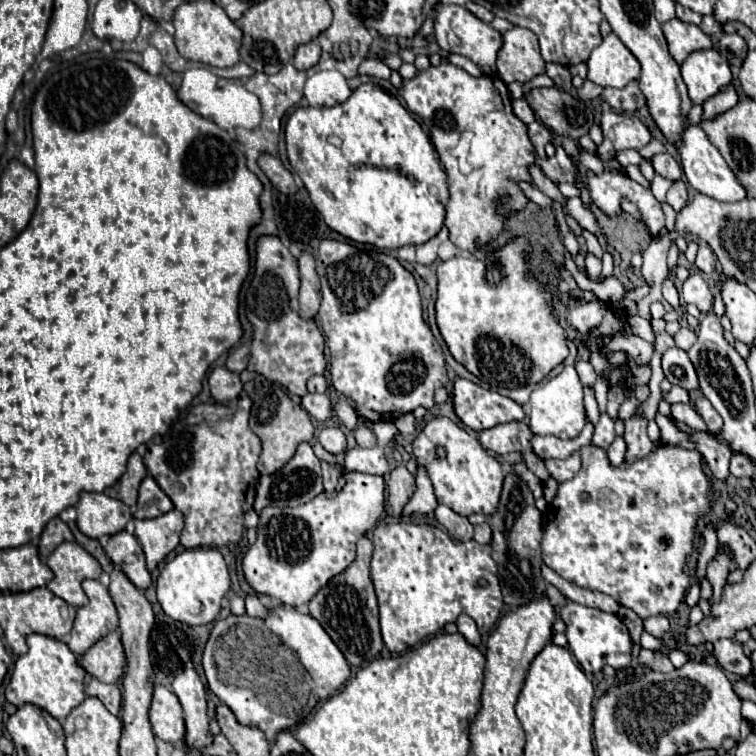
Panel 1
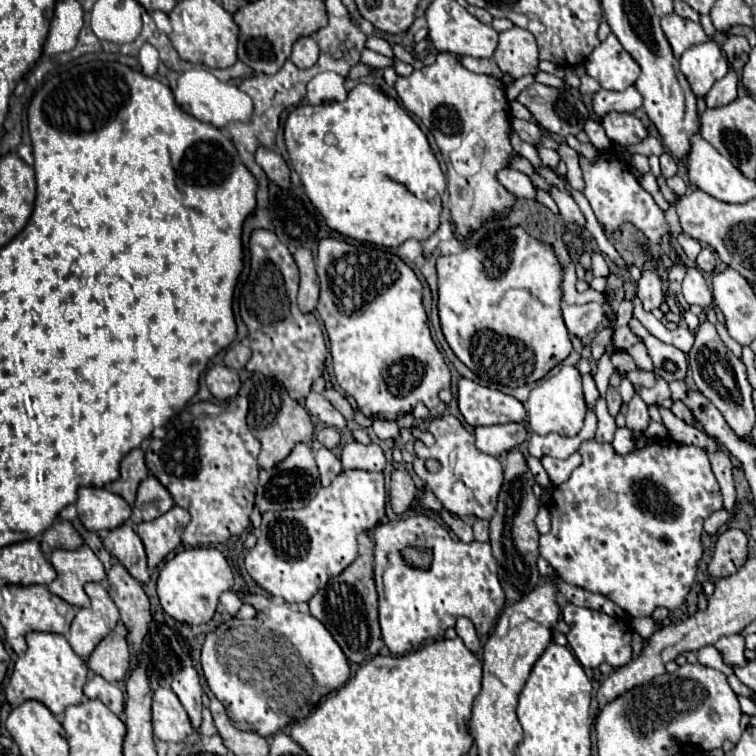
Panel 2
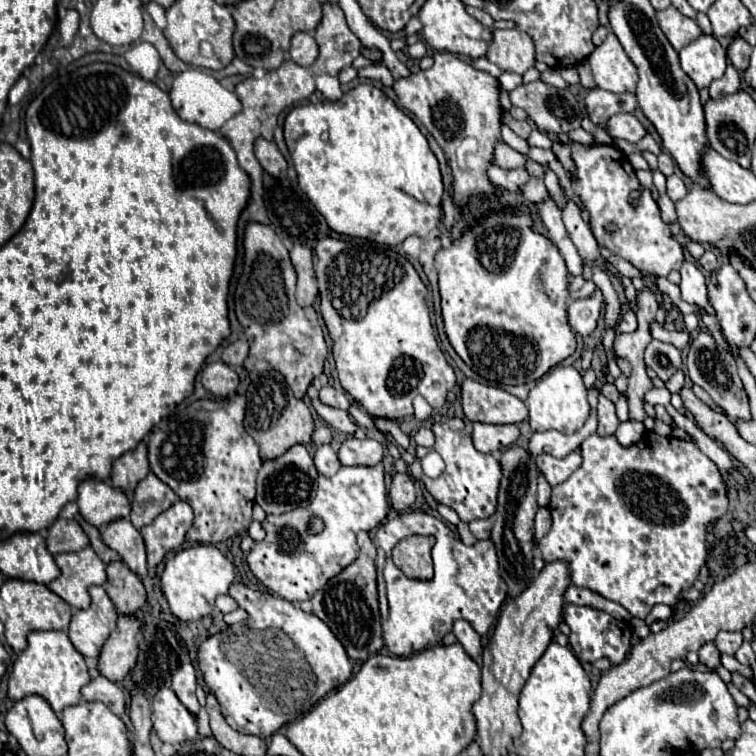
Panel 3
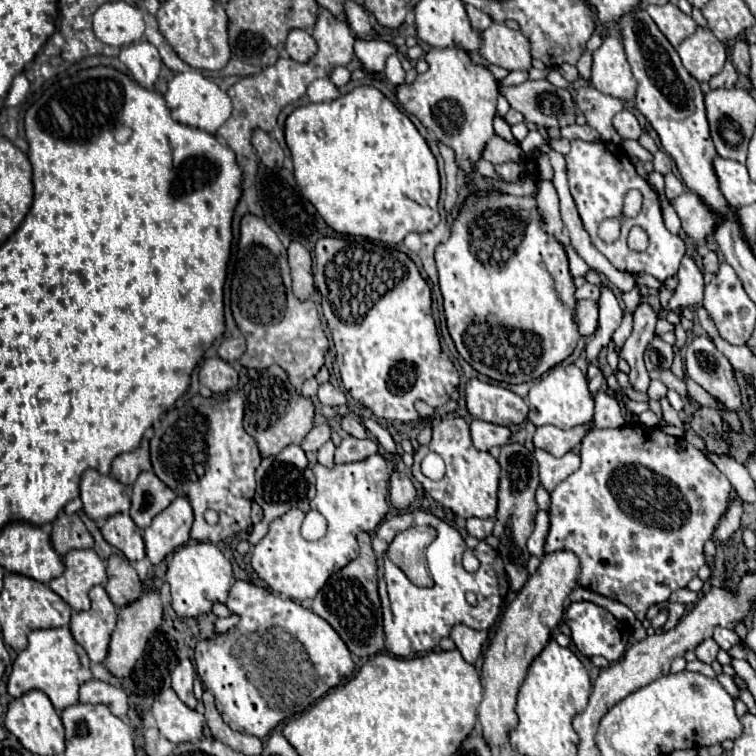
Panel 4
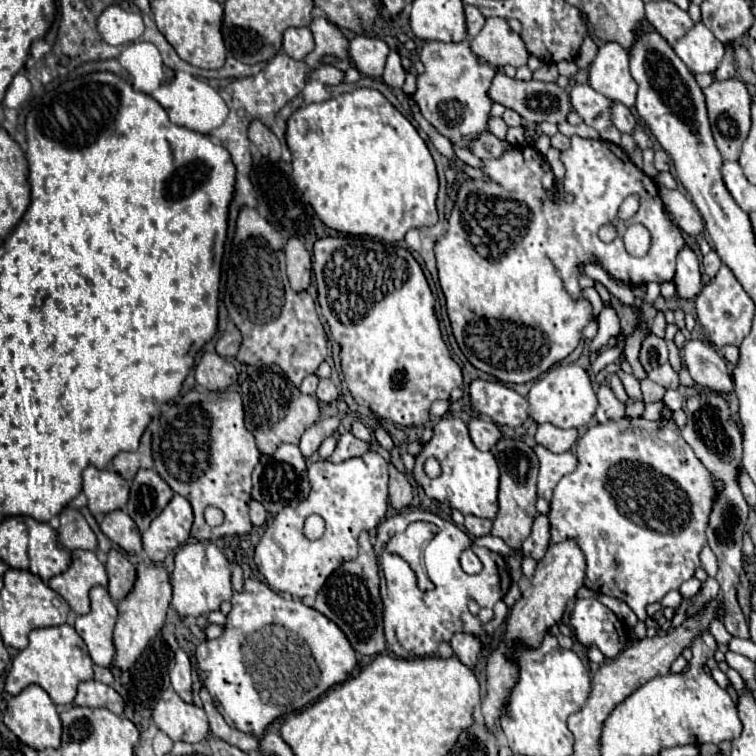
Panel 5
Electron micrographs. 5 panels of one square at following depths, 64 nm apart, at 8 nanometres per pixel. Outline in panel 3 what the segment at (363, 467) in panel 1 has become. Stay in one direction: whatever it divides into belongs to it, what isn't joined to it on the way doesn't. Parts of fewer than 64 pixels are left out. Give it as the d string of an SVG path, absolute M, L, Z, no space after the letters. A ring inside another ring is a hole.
M348 438L338 450L338 460L344 466L374 466L374 462L382 460L382 454L382 444L376 440Z

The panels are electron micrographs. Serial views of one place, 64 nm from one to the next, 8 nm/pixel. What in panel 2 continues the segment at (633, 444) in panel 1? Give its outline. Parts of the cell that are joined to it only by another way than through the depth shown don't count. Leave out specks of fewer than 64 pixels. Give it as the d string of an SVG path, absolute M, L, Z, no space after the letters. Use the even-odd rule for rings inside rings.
M634 384L634 396L628 402L628 412L626 412L626 426L634 428L634 430L646 430L650 416L648 416L644 400L638 396L638 390L640 390L640 386Z

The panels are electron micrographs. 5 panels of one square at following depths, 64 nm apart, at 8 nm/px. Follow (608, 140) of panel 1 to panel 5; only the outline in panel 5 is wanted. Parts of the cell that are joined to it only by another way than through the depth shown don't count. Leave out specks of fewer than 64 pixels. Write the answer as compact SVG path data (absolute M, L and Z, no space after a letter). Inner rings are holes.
M612 102L610 104L610 118L612 118L612 124L620 132L628 132L630 134L634 130L634 126L636 126L636 120L634 120L632 112L626 106L622 106L620 102Z

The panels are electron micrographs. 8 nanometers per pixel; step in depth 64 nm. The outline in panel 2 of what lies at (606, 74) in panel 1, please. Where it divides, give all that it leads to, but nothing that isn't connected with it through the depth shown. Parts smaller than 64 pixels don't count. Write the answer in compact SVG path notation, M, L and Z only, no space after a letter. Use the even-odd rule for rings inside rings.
M608 34L586 60L586 72L604 90L626 90L640 76L640 66L630 58L614 34Z

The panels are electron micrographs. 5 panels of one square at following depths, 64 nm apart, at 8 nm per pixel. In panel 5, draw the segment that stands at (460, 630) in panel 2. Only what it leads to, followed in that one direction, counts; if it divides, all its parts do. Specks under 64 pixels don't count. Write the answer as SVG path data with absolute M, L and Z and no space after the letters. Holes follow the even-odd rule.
M454 634L450 646L454 650L454 656L462 664L466 664L468 668L476 664L476 658L480 654L480 638L474 638L472 634Z

